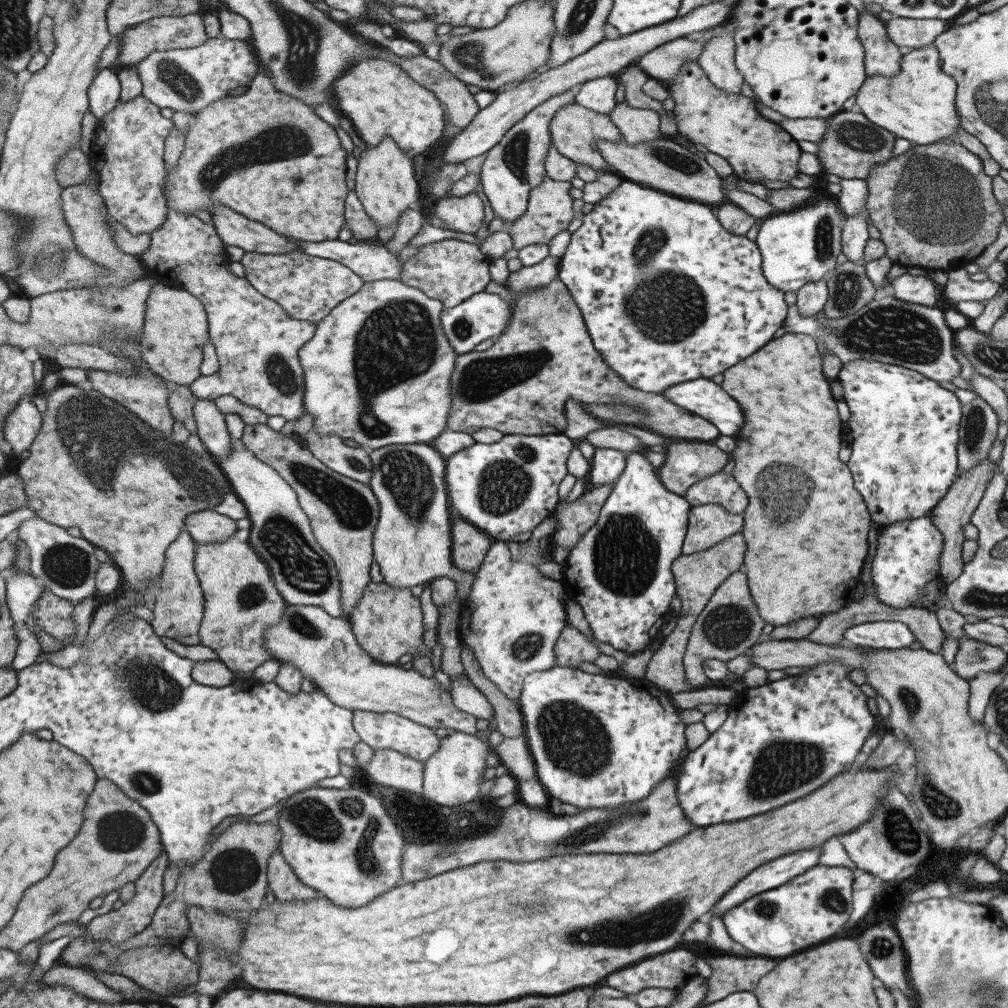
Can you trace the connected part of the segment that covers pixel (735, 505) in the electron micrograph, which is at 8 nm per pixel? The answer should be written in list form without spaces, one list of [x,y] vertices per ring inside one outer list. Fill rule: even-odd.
[[[721,471],[697,480],[697,483],[687,488],[683,498],[690,507],[718,504],[734,515],[741,515],[748,503],[747,496],[741,491],[739,484],[729,473]]]

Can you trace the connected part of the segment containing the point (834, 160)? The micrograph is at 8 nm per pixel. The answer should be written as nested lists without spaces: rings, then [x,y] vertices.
[[[841,110],[826,120],[826,129],[823,138],[816,144],[816,157],[820,166],[827,174],[839,178],[858,178],[863,180],[873,165],[885,162],[894,156],[892,153],[894,140],[893,133],[869,122],[861,113]]]

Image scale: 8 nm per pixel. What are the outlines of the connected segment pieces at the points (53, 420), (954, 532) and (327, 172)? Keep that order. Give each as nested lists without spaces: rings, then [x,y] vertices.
[[[61,385],[56,387],[55,390],[45,391],[44,397],[46,402],[45,411],[42,413],[43,423],[35,439],[33,439],[31,447],[28,449],[29,456],[19,464],[16,472],[21,479],[21,483],[23,483],[23,489],[25,489],[25,497],[27,497],[25,506],[33,510],[37,517],[41,520],[46,520],[49,524],[55,524],[64,529],[71,528],[72,526],[78,528],[81,537],[90,542],[94,547],[103,549],[120,571],[122,576],[121,587],[124,591],[133,589],[137,594],[141,594],[138,600],[134,602],[134,606],[143,606],[145,605],[142,599],[145,591],[145,580],[147,578],[158,578],[165,562],[165,549],[181,532],[185,517],[193,512],[199,512],[209,507],[213,508],[223,500],[225,494],[231,494],[233,490],[225,475],[215,466],[216,459],[212,456],[204,452],[204,456],[201,458],[186,450],[185,447],[176,446],[171,440],[163,439],[155,431],[149,429],[149,426],[145,425],[143,421],[137,419],[132,412],[123,408],[114,400],[99,394],[96,390],[82,390],[76,385]]]
[[[985,458],[983,462],[973,465],[969,470],[958,473],[957,482],[953,482],[947,493],[939,500],[939,502],[930,510],[928,516],[930,523],[942,534],[943,548],[941,556],[939,556],[938,579],[946,586],[952,580],[960,575],[962,569],[961,543],[964,541],[963,526],[970,522],[971,513],[975,510],[978,502],[982,498],[986,485],[989,483],[992,470],[995,469],[989,458]]]
[[[259,67],[244,93],[220,98],[192,115],[175,168],[171,172],[167,169],[164,176],[162,189],[167,210],[173,209],[190,215],[193,215],[193,210],[206,210],[210,213],[212,206],[219,203],[233,208],[248,220],[267,226],[281,236],[307,242],[335,240],[344,225],[344,198],[348,193],[344,179],[345,150],[341,148],[334,128],[319,119],[304,102],[275,90],[266,71]]]

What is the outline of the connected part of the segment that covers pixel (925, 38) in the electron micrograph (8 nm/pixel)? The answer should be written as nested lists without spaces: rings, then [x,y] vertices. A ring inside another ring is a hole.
[[[893,17],[884,23],[886,35],[903,50],[931,46],[935,36],[945,30],[945,22],[936,19],[909,19]]]

